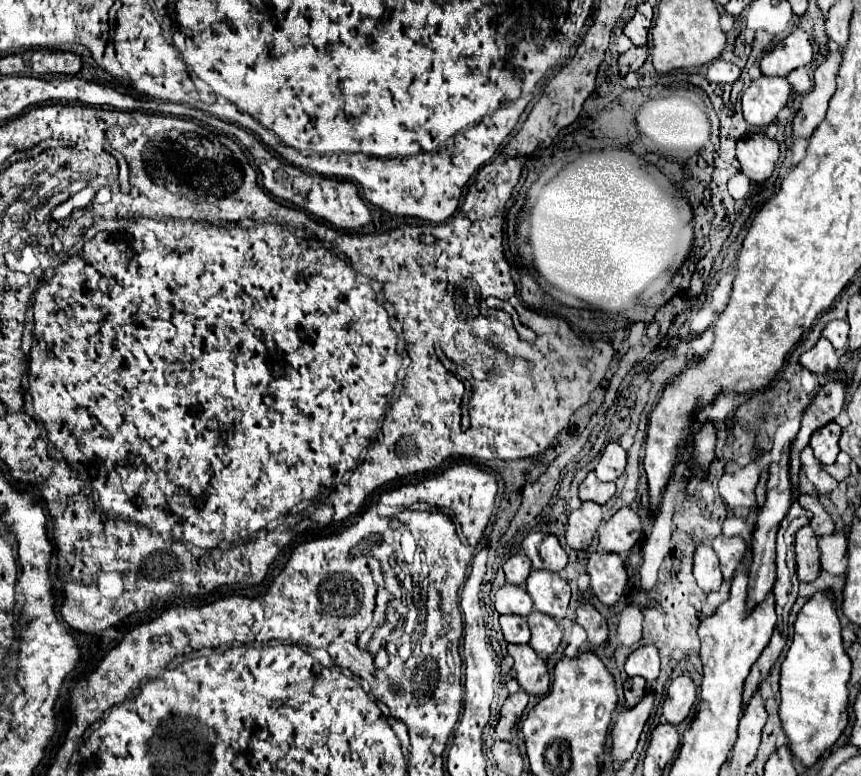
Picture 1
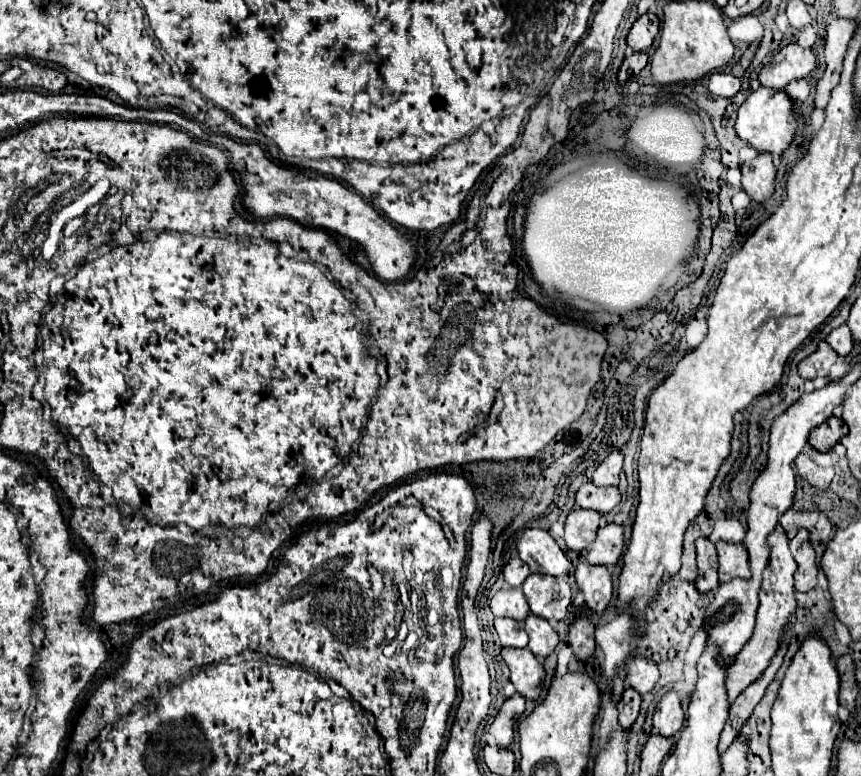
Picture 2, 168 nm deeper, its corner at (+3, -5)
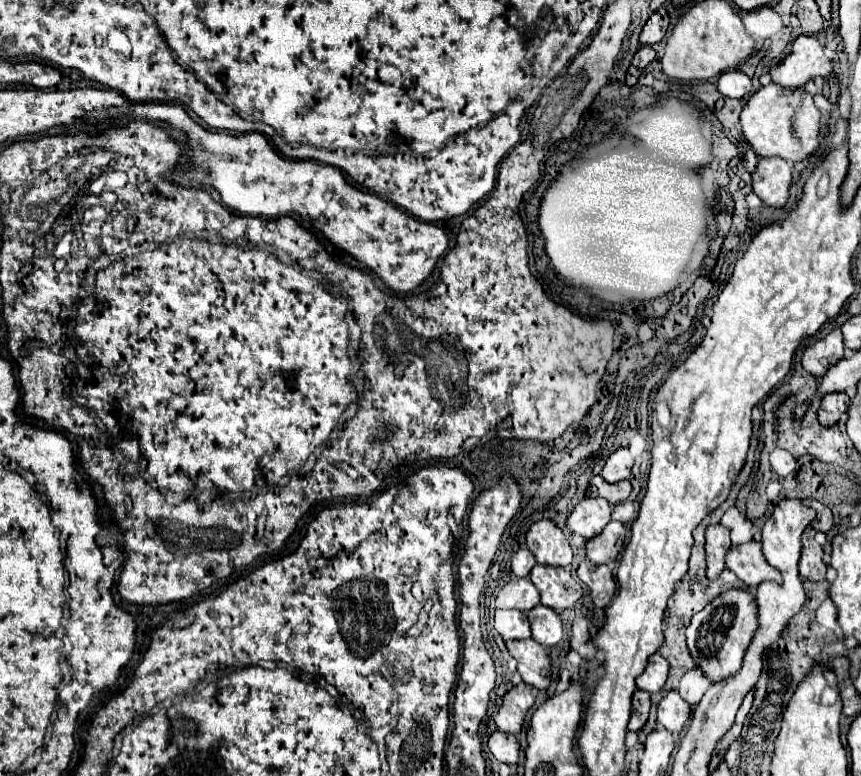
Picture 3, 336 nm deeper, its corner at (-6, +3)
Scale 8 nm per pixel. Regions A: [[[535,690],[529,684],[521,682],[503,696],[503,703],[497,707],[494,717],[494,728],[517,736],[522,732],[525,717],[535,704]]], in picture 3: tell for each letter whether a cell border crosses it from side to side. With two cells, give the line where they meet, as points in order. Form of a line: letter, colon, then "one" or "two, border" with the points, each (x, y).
A: one

